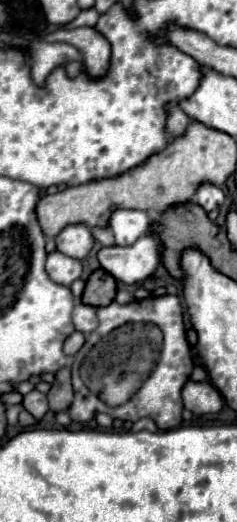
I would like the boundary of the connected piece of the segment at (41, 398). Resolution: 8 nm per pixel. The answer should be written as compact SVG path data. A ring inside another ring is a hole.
M40 391L28 393L24 397L24 409L28 413L32 413L36 419L42 419L46 415L46 411L48 411L48 399L46 399L46 395L40 393Z

